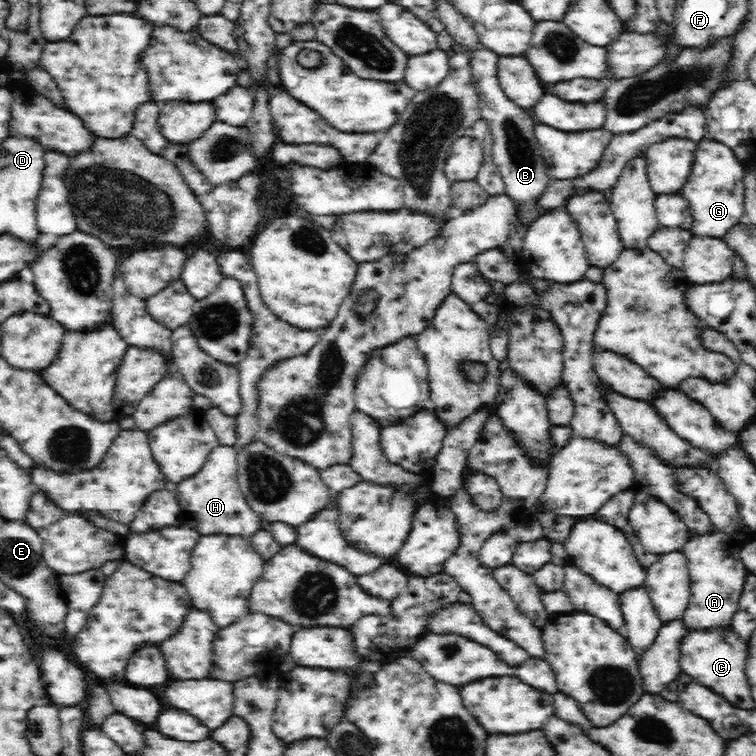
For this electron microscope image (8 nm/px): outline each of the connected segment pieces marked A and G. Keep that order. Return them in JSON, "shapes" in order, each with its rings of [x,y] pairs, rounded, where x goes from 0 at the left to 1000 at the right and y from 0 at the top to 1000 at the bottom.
{"shapes":[[[[947,698],[931,705],[915,706],[905,721],[902,731],[910,742],[915,790],[913,799],[905,808],[903,819],[913,833],[966,828],[967,817],[976,813],[976,794],[979,794],[980,783],[987,770],[987,761],[991,758],[991,754],[987,753],[983,741],[979,738],[979,728],[978,713]]],[[[922,188],[921,209],[907,246],[898,251],[913,271],[917,292],[911,307],[918,313],[954,315],[984,292],[983,221],[967,196],[954,188]]]]}

